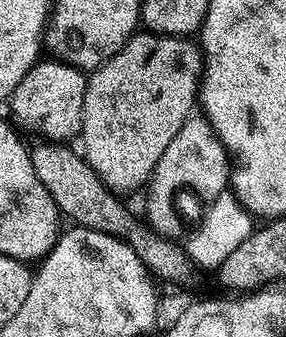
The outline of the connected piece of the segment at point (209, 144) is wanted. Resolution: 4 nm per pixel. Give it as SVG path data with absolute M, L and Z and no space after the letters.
M191 115L179 127L179 135L171 139L163 159L153 168L153 175L147 183L147 217L154 232L170 239L182 236L183 225L175 211L177 189L189 188L204 199L212 199L226 192L231 185L231 154L211 127L209 118L204 115Z

